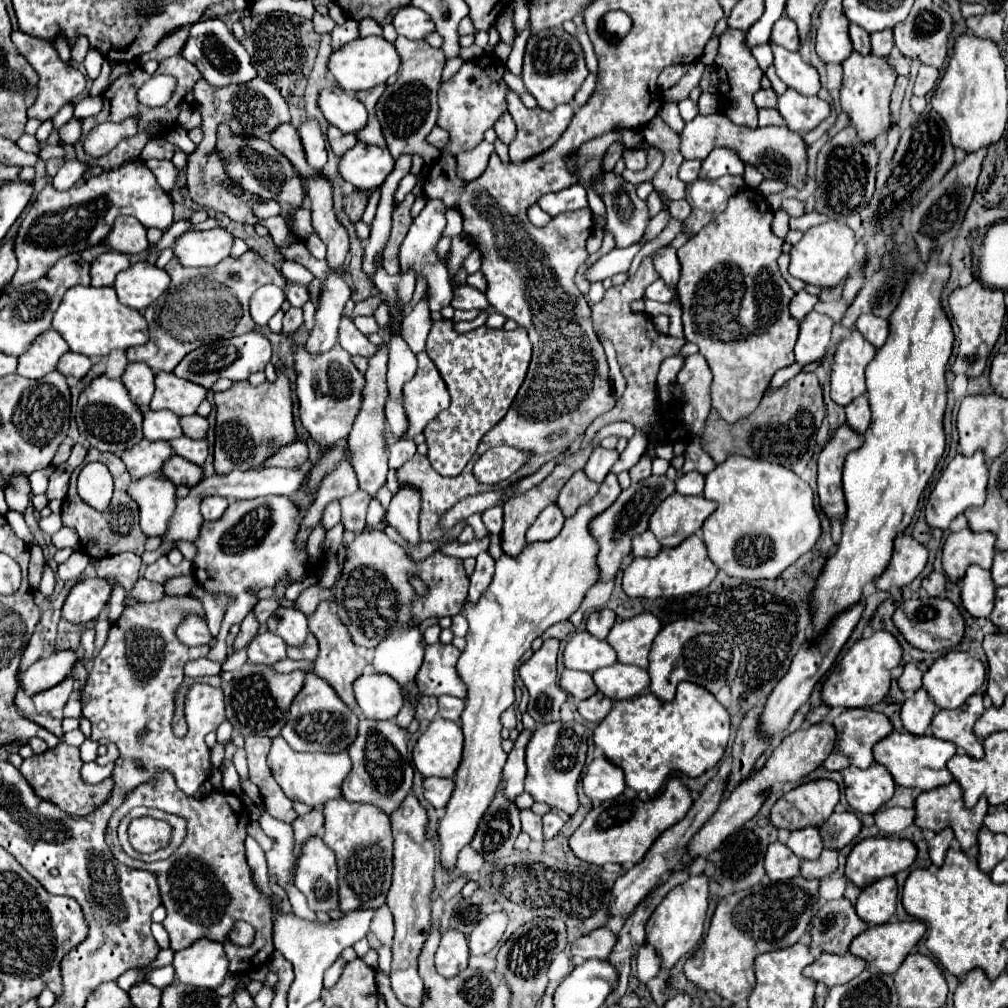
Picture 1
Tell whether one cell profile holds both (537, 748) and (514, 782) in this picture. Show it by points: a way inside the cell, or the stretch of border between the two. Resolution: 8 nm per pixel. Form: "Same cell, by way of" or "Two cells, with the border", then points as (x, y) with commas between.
Two cells, with the border (525, 791), (524, 780), (526, 779), (527, 772), (525, 761), (525, 749), (528, 745), (528, 742), (530, 741), (530, 738), (532, 737), (533, 731)

